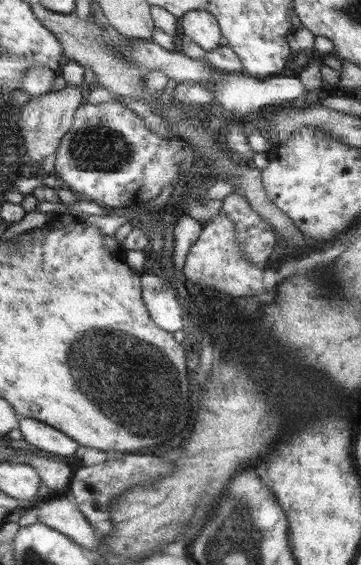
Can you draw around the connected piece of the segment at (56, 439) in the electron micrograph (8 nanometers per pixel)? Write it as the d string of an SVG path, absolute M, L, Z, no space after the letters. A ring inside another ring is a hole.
M21 417L18 430L27 444L36 446L39 452L51 456L75 456L79 444L60 429L45 424L44 421Z

